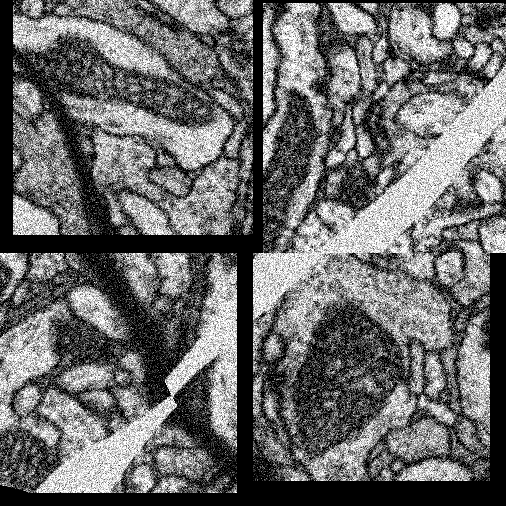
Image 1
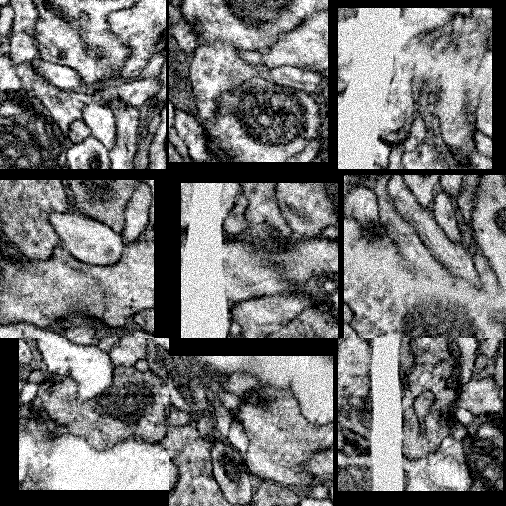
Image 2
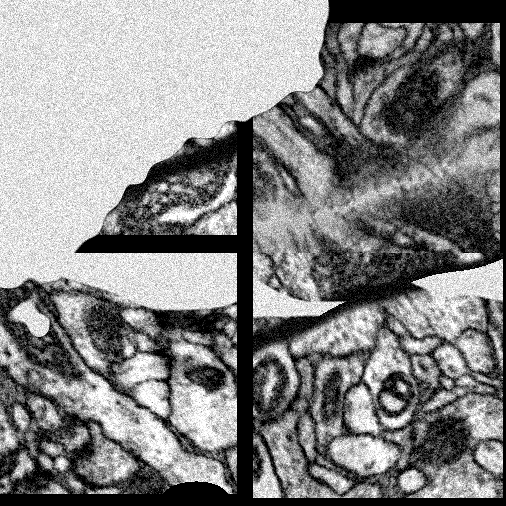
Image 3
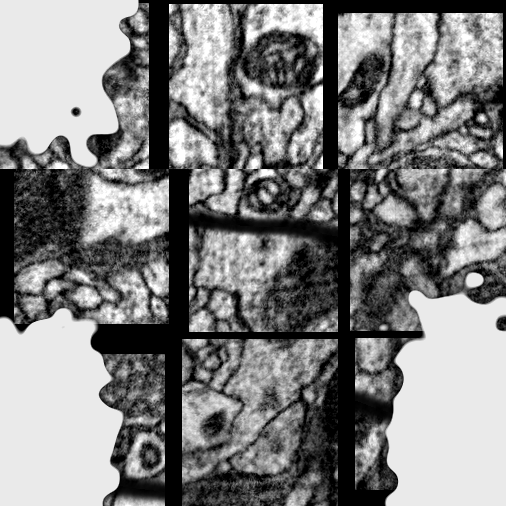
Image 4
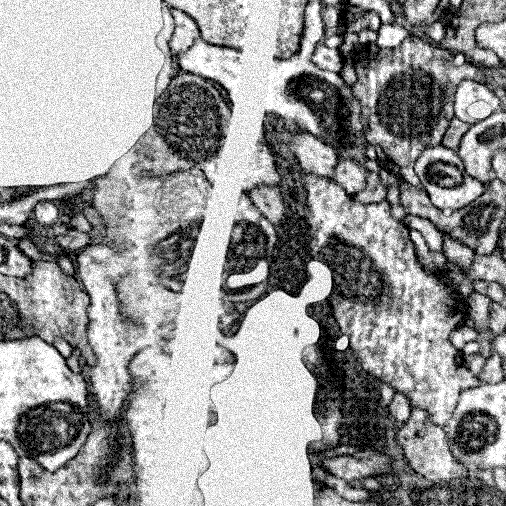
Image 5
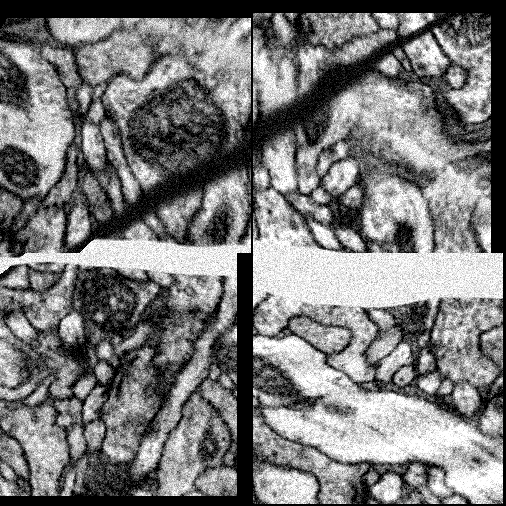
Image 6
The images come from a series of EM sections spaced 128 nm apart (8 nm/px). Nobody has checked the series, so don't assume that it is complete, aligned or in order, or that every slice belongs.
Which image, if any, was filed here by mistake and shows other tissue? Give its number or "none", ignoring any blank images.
none

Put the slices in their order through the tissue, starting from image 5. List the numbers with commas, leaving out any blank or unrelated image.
5, 4, 3, 1, 6, 2

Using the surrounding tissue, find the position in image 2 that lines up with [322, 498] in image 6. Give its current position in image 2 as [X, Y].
[68, 388]

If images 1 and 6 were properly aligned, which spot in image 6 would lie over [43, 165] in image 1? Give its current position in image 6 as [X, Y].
[470, 328]

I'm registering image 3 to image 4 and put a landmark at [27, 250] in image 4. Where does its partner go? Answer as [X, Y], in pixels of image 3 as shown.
[345, 158]

